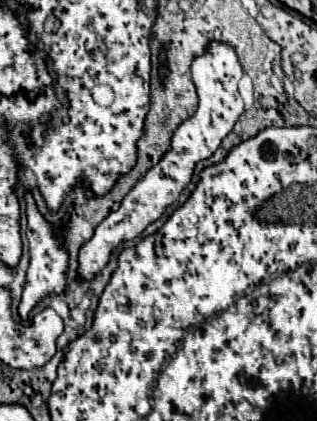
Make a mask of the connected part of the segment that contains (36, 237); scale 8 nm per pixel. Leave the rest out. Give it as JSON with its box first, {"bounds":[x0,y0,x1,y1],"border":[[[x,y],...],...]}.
{"bounds":[19,194,67,320],"border":[[[27,194],[27,220],[29,220],[27,238],[29,238],[29,250],[31,250],[31,264],[29,264],[29,270],[27,270],[27,282],[25,282],[25,290],[23,290],[23,300],[19,304],[19,316],[23,320],[27,320],[29,312],[33,310],[33,306],[41,298],[49,296],[51,292],[63,292],[65,290],[65,272],[67,272],[67,254],[59,246],[59,240],[55,240],[55,236],[49,230],[49,224],[45,222],[45,218],[39,214],[31,194]]]}

